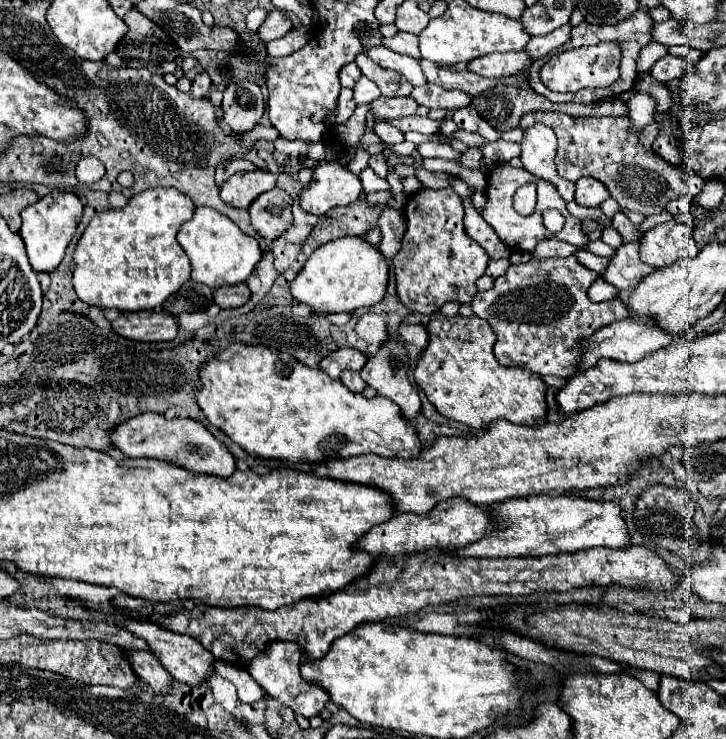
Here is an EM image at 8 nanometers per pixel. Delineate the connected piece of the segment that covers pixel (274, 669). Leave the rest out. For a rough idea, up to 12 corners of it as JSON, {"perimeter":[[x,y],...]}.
{"perimeter":[[275,641],[249,673],[283,705],[311,719],[329,693],[301,677],[309,657]]}

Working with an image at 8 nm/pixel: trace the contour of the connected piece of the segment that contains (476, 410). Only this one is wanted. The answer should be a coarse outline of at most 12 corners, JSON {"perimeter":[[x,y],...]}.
{"perimeter":[[431,313],[415,381],[473,429],[545,423],[545,383],[503,367],[481,317]]}

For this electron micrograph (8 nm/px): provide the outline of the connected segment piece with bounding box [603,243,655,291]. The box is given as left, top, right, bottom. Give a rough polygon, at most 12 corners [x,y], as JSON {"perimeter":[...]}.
{"perimeter":[[639,243],[621,245],[603,277],[633,291],[653,271],[639,259]]}

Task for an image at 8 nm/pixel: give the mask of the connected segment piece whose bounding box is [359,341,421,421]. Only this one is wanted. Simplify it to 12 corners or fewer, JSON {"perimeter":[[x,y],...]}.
{"perimeter":[[385,341],[359,373],[411,421],[421,399],[407,379],[409,357]]}

